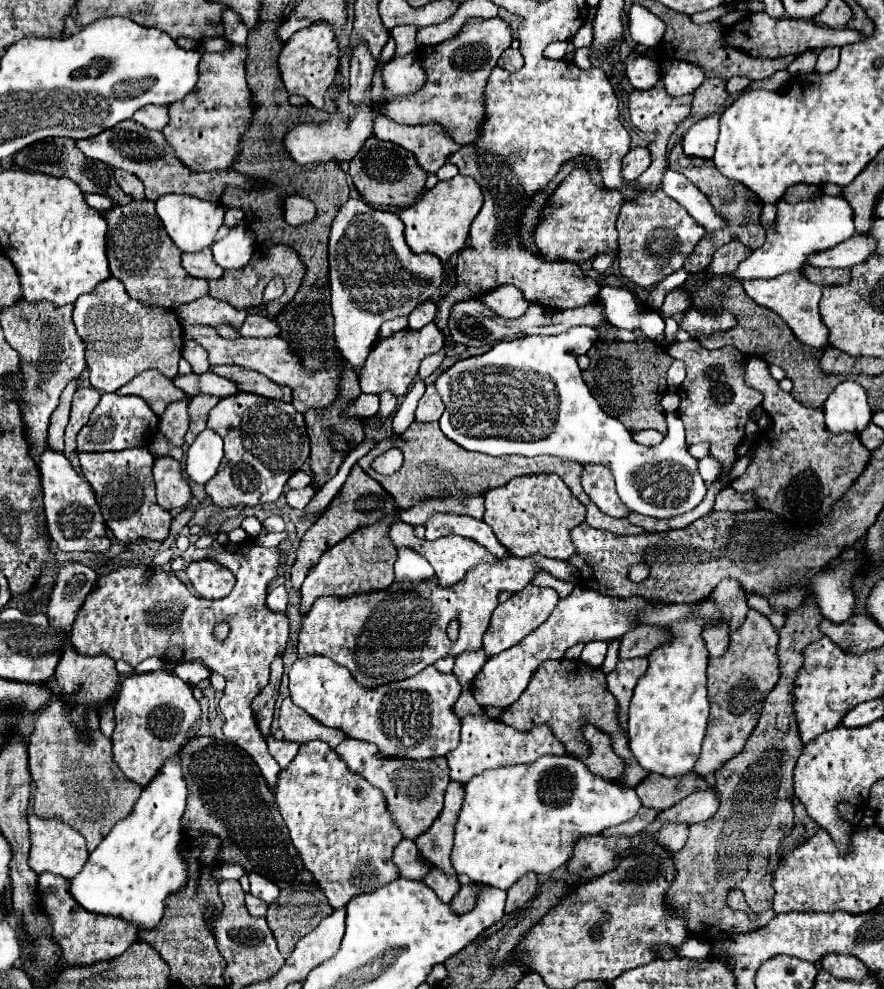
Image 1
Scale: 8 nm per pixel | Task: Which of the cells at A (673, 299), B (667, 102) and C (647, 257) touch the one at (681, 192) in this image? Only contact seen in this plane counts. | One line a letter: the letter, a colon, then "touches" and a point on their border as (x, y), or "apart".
A: apart
B: touches (663, 176)
C: touches (683, 207)

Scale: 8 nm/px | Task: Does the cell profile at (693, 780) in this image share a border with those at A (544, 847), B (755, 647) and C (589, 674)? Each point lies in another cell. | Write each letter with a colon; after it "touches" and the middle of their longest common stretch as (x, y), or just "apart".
A: touches (638, 796)
B: touches (701, 774)
C: touches (640, 781)

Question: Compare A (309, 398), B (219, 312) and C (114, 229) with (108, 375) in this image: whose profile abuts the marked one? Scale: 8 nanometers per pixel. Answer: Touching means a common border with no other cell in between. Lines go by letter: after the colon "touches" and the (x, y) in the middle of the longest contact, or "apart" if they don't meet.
A: touches (182, 334)
B: touches (178, 318)
C: touches (139, 300)

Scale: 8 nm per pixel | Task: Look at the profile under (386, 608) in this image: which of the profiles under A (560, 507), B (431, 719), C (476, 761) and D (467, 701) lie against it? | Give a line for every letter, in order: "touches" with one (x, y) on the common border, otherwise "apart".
A: touches (539, 554)
B: touches (355, 678)
C: apart
D: apart

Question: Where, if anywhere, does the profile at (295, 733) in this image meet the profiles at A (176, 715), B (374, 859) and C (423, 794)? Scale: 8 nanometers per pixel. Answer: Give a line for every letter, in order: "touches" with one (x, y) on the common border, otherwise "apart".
A: apart
B: touches (319, 740)
C: touches (339, 742)

